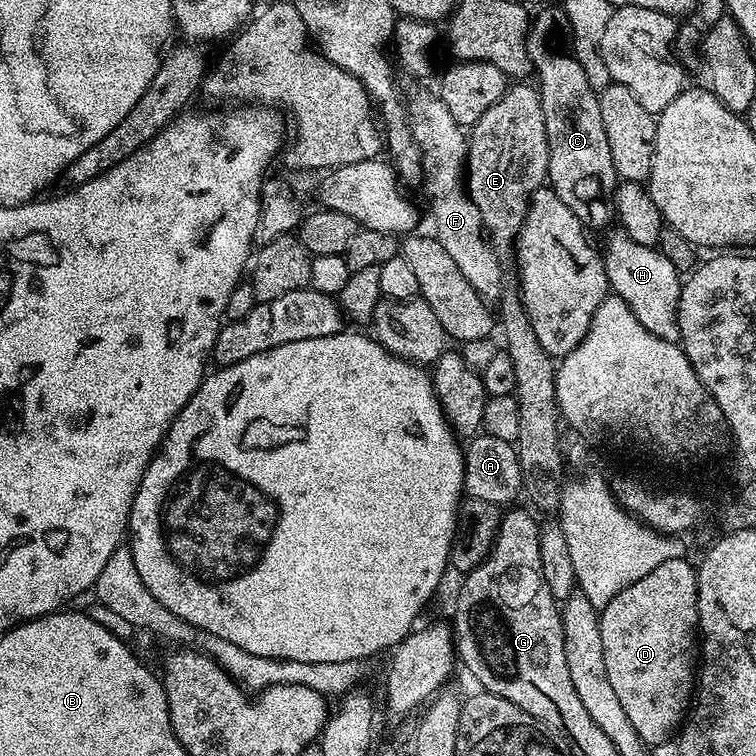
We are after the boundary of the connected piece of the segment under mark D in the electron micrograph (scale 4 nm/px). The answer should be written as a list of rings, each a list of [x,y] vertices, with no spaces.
[[[688,558],[667,560],[599,609],[606,675],[645,746],[667,744],[677,735],[694,696],[700,622],[696,574]]]

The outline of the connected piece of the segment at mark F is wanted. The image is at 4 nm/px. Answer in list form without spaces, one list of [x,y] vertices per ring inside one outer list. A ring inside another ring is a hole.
[[[416,92],[406,100],[406,115],[412,129],[412,140],[420,151],[420,166],[422,169],[422,185],[424,184],[424,196],[428,199],[428,217],[423,217],[423,235],[433,236],[438,242],[442,242],[446,254],[456,263],[458,270],[466,277],[466,282],[474,286],[474,290],[485,302],[496,302],[500,299],[502,283],[505,281],[502,263],[492,252],[488,238],[485,235],[482,218],[479,217],[478,206],[474,204],[466,191],[466,161],[468,158],[468,136],[465,129],[458,122],[454,122],[454,114],[446,110],[439,95],[428,92]]]

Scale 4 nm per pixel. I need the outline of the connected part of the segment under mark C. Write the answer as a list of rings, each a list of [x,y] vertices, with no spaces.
[[[556,6],[556,8],[544,8],[540,13],[533,15],[531,17],[528,26],[528,53],[532,59],[532,67],[534,69],[535,79],[540,79],[540,84],[538,83],[538,91],[540,93],[541,108],[542,113],[545,115],[546,124],[546,138],[549,140],[549,168],[547,183],[552,187],[553,190],[558,194],[558,198],[562,198],[562,202],[566,202],[566,206],[570,206],[570,210],[574,210],[574,214],[580,219],[581,224],[587,226],[589,229],[592,228],[604,228],[607,229],[608,223],[613,223],[614,220],[614,208],[611,203],[608,204],[603,200],[600,195],[603,192],[608,192],[608,194],[615,193],[616,186],[618,183],[618,177],[616,171],[614,170],[614,162],[610,158],[610,142],[606,142],[606,126],[602,126],[602,110],[600,109],[600,97],[598,95],[597,89],[590,86],[590,82],[586,78],[586,70],[580,64],[579,60],[572,55],[571,51],[564,50],[560,52],[560,44],[567,45],[570,40],[569,33],[566,31],[568,27],[568,18],[564,14],[563,7]]]

